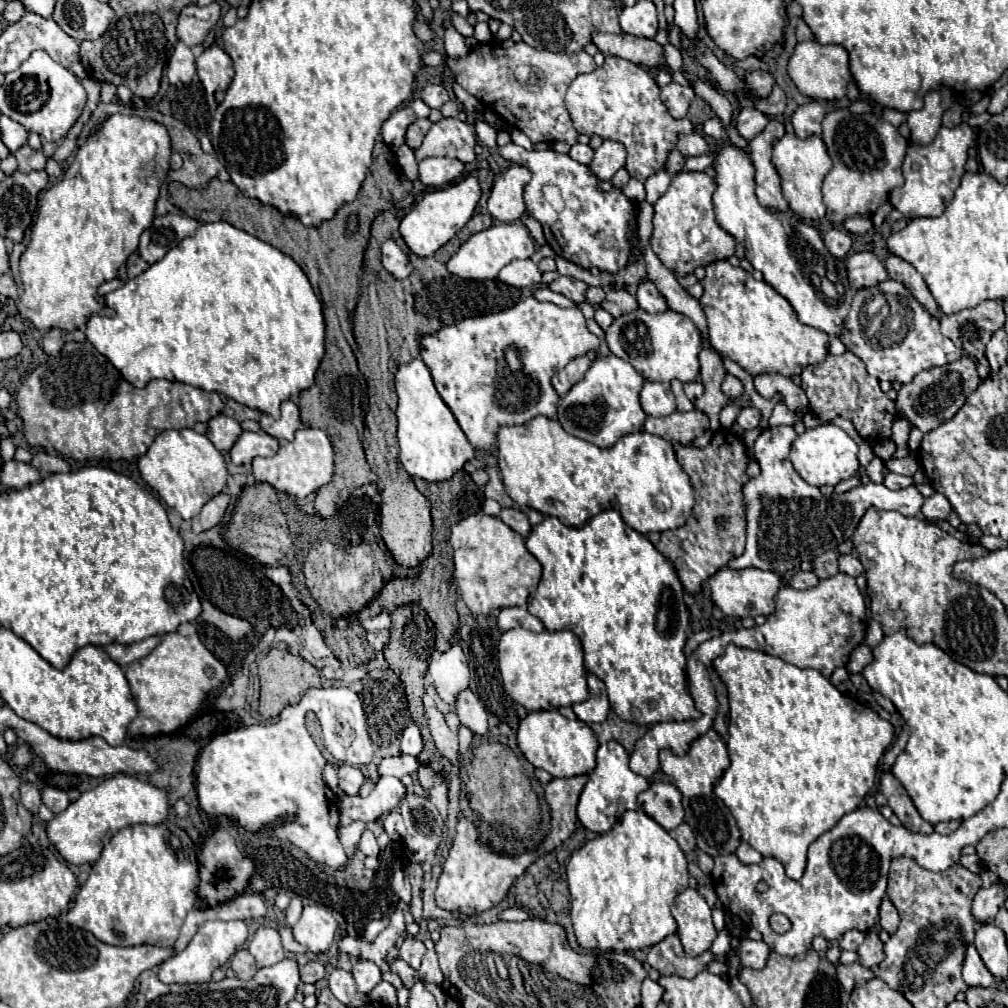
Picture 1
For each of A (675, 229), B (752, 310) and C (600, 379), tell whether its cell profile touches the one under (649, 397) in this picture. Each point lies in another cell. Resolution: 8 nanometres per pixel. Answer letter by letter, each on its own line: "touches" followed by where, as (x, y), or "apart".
A: apart
B: apart
C: touches (639, 399)

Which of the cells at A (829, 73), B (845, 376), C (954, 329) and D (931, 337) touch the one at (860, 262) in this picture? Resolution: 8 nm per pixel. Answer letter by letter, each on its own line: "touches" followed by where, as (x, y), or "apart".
A: apart
B: apart
C: apart
D: touches (871, 286)

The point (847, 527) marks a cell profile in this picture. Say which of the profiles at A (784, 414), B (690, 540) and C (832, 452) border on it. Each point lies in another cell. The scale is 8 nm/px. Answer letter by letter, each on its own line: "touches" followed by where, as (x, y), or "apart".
A: touches (781, 425)
B: touches (744, 524)
C: touches (795, 470)

